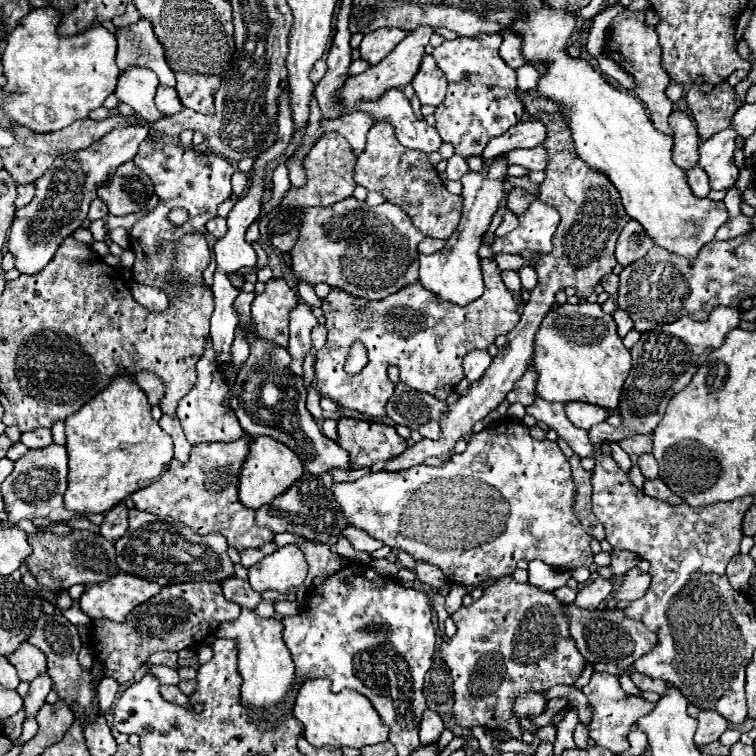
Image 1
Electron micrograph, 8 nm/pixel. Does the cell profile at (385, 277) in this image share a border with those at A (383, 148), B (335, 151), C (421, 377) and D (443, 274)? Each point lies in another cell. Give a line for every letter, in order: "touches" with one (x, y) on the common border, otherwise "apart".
A: touches (408, 216)
B: touches (326, 205)
C: touches (368, 299)
D: touches (418, 268)

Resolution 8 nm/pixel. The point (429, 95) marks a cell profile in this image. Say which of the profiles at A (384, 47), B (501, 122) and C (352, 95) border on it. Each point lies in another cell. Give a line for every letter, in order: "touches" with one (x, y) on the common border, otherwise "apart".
A: apart
B: touches (444, 78)
C: touches (418, 69)

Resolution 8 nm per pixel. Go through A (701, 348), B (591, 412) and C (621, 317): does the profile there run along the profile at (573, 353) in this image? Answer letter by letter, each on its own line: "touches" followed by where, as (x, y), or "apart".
A: touches (625, 380)
B: touches (587, 403)
C: touches (616, 326)

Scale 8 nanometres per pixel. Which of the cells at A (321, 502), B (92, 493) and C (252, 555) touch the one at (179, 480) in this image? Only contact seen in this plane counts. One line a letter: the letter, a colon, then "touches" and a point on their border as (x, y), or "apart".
A: touches (263, 526)
B: touches (155, 480)
C: touches (257, 547)

